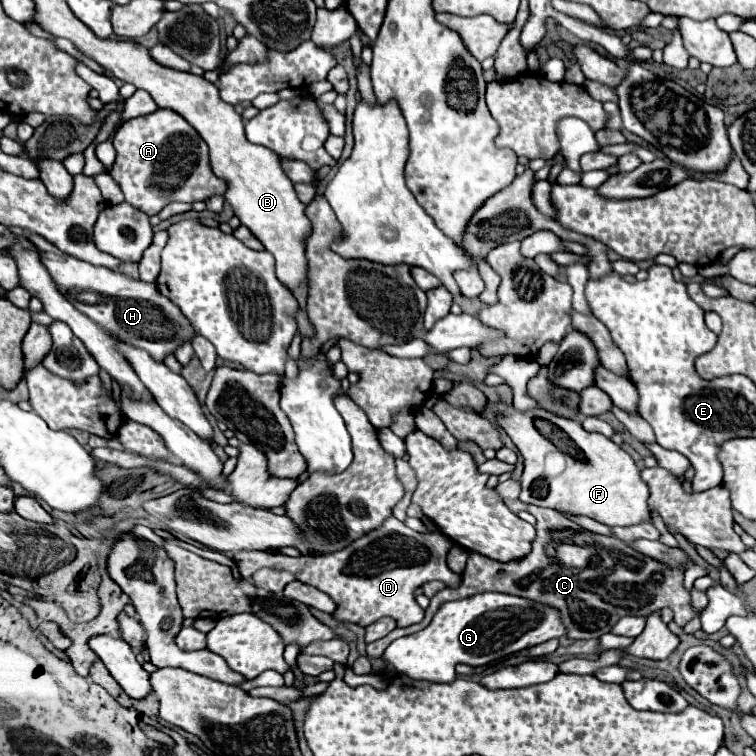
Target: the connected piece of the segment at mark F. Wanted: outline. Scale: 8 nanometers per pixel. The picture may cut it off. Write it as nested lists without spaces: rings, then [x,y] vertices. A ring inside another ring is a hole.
[[[498,405],[496,415],[498,415],[498,423],[504,427],[504,431],[510,435],[510,439],[514,441],[514,445],[520,449],[520,453],[524,457],[524,481],[520,479],[520,483],[522,483],[520,499],[524,503],[532,503],[538,507],[550,507],[556,511],[566,511],[566,513],[576,513],[576,515],[588,515],[608,527],[618,527],[618,525],[628,527],[628,525],[638,525],[642,521],[650,521],[650,511],[648,511],[650,489],[648,489],[648,485],[644,485],[644,481],[640,477],[640,469],[636,467],[634,459],[622,447],[618,447],[612,439],[608,439],[604,435],[588,433],[586,429],[582,429],[582,425],[578,421],[572,421],[566,417],[556,417],[544,409],[532,409],[528,413],[520,413],[514,407]],[[534,419],[548,419],[550,423],[560,427],[574,441],[574,445],[578,447],[578,451],[582,453],[584,459],[578,461],[572,455],[560,451],[554,443],[550,443],[534,427]]]

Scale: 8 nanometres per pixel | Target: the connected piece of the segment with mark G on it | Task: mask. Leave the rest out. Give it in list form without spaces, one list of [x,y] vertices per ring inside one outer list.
[[[482,593],[482,595],[472,595],[472,597],[466,597],[460,601],[444,603],[426,629],[392,641],[388,645],[388,649],[384,651],[382,659],[386,663],[390,663],[398,673],[408,675],[412,679],[424,679],[424,681],[434,681],[434,683],[452,683],[452,673],[458,663],[480,667],[480,665],[504,659],[520,649],[528,649],[542,641],[562,637],[564,633],[566,631],[560,621],[560,613],[548,605],[540,605],[540,603],[534,603],[534,601],[528,601],[522,597],[514,597],[514,595],[504,595],[504,593]]]

